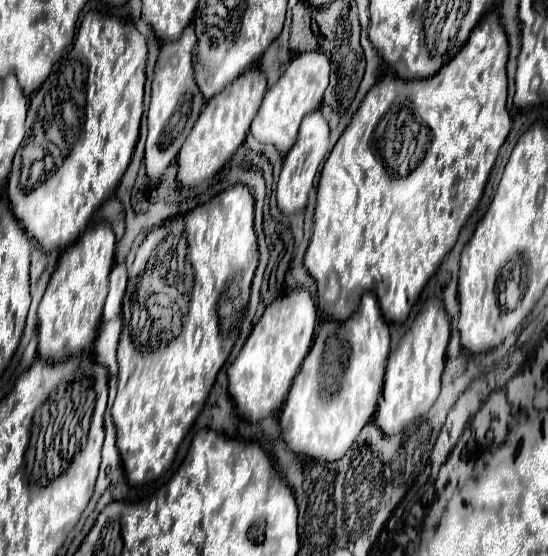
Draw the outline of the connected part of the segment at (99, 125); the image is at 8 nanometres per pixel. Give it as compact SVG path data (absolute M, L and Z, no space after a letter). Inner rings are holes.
M87 12L71 52L45 80L45 86L41 86L41 90L33 94L27 112L27 138L23 140L13 160L7 192L13 214L27 230L29 238L35 238L45 252L71 246L85 232L95 210L105 202L109 194L117 190L139 138L145 94L145 64L145 38L129 20L117 16L103 16L99 12ZM43 158L65 158L65 162L45 182Z

